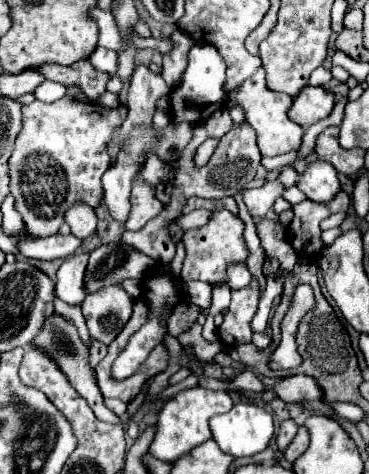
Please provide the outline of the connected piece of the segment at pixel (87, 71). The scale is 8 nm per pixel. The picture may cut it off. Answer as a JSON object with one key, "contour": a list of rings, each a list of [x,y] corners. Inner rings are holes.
{"contour":[[[78,60],[70,66],[44,64],[36,70],[40,70],[48,80],[54,80],[62,86],[80,86],[90,102],[96,102],[106,92],[106,82],[110,78],[108,74],[94,70],[94,66],[88,64],[88,60]]]}

